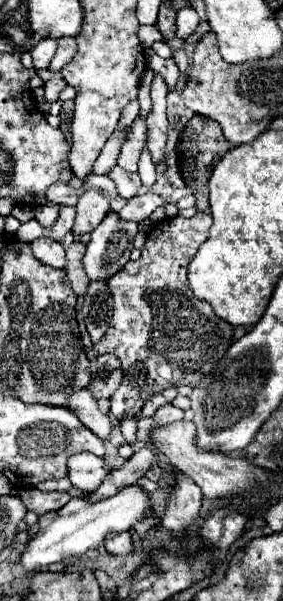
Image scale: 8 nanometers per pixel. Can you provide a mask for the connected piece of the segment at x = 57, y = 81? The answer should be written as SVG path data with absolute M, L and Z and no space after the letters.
M60 76L50 78L50 80L44 84L46 100L48 100L48 102L56 102L56 100L58 100L58 94L60 94L60 90L64 90L64 86L66 86L66 80L64 80L64 78L60 78Z

